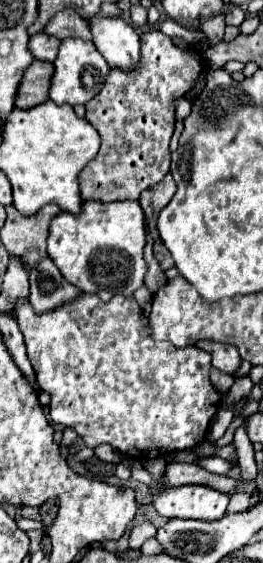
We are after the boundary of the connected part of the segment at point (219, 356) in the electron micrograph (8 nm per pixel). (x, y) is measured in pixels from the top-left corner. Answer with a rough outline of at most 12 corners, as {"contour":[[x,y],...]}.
{"contour":[[205,340],[195,346],[211,352],[213,366],[233,374],[241,356],[231,344]]}

